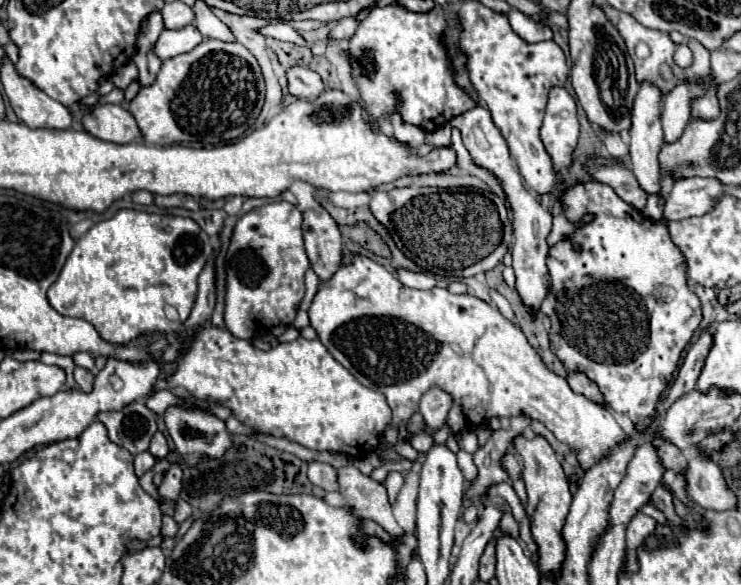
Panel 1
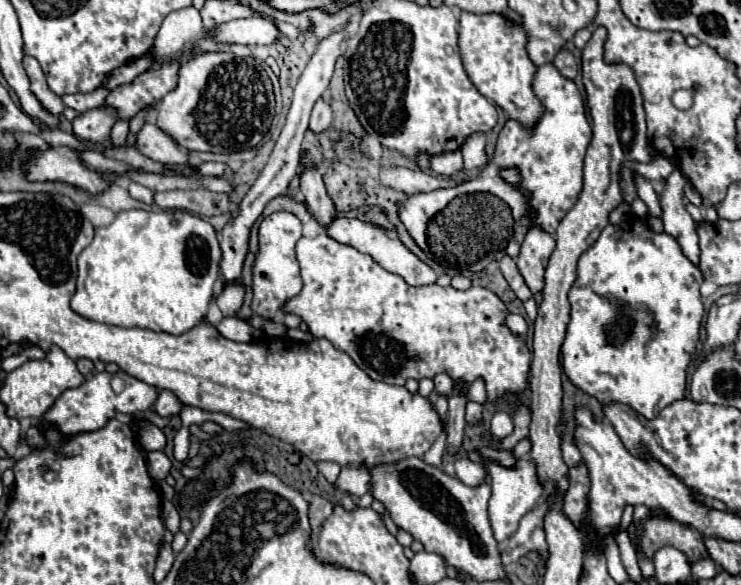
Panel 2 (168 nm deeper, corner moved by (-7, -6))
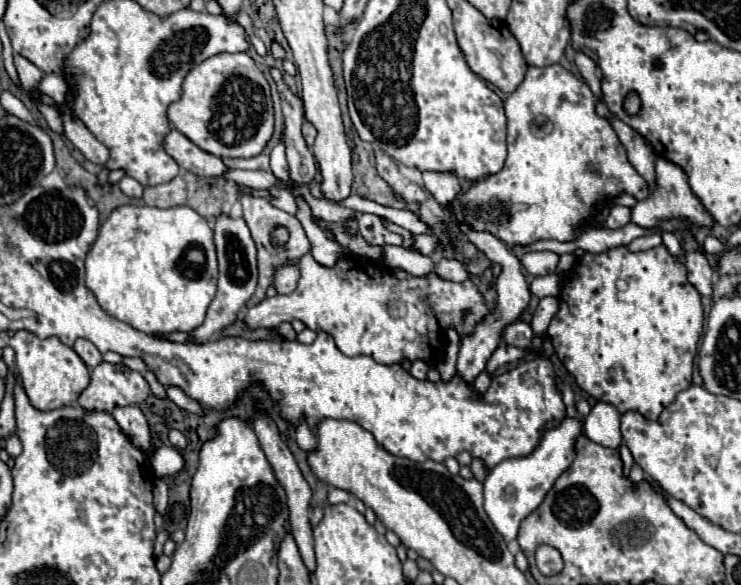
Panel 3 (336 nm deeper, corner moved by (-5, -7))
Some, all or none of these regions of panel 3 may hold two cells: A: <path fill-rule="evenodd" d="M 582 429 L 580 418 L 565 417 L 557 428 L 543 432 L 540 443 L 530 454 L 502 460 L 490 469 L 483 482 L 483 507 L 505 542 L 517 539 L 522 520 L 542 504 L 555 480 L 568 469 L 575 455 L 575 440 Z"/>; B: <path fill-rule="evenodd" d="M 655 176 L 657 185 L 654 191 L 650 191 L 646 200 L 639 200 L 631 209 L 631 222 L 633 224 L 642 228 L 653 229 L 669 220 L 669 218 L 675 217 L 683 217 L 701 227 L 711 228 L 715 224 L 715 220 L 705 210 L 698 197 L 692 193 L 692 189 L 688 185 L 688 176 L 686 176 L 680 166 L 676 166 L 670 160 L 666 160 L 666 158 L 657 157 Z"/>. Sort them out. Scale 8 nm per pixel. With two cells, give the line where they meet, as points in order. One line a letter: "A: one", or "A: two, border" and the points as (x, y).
A: one
B: one

